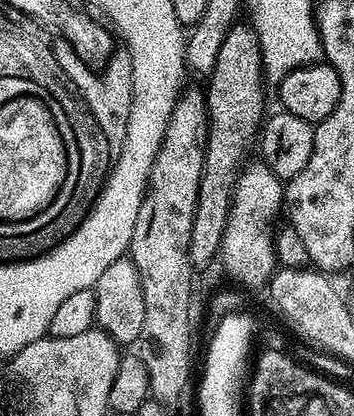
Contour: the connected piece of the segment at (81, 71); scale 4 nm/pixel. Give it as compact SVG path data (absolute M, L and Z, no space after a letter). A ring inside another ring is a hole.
M59 39L54 42L53 48L57 63L69 75L76 84L77 91L85 99L85 103L91 109L96 119L97 126L101 127L101 139L106 143L109 151L109 159L115 160L121 155L121 147L124 145L125 135L129 129L129 111L133 99L133 71L131 70L131 54L126 48L119 47L119 50L112 52L106 58L103 73L94 73L92 66L84 58L76 53L73 46L66 41ZM115 53L115 54L114 54ZM91 68L91 69L90 69Z

